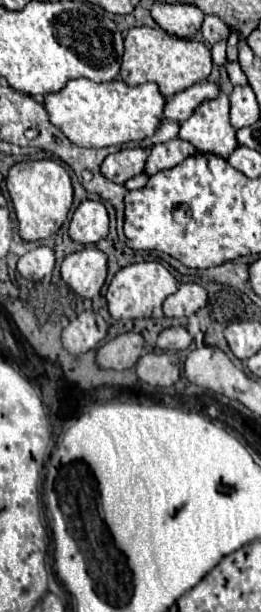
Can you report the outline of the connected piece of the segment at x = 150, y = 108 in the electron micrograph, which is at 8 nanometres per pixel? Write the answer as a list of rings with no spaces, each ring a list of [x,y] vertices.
[[[73,79],[59,93],[45,97],[45,109],[55,127],[79,147],[111,147],[151,137],[163,123],[163,107],[167,97],[155,83],[129,87],[123,81],[93,83],[89,79]]]

